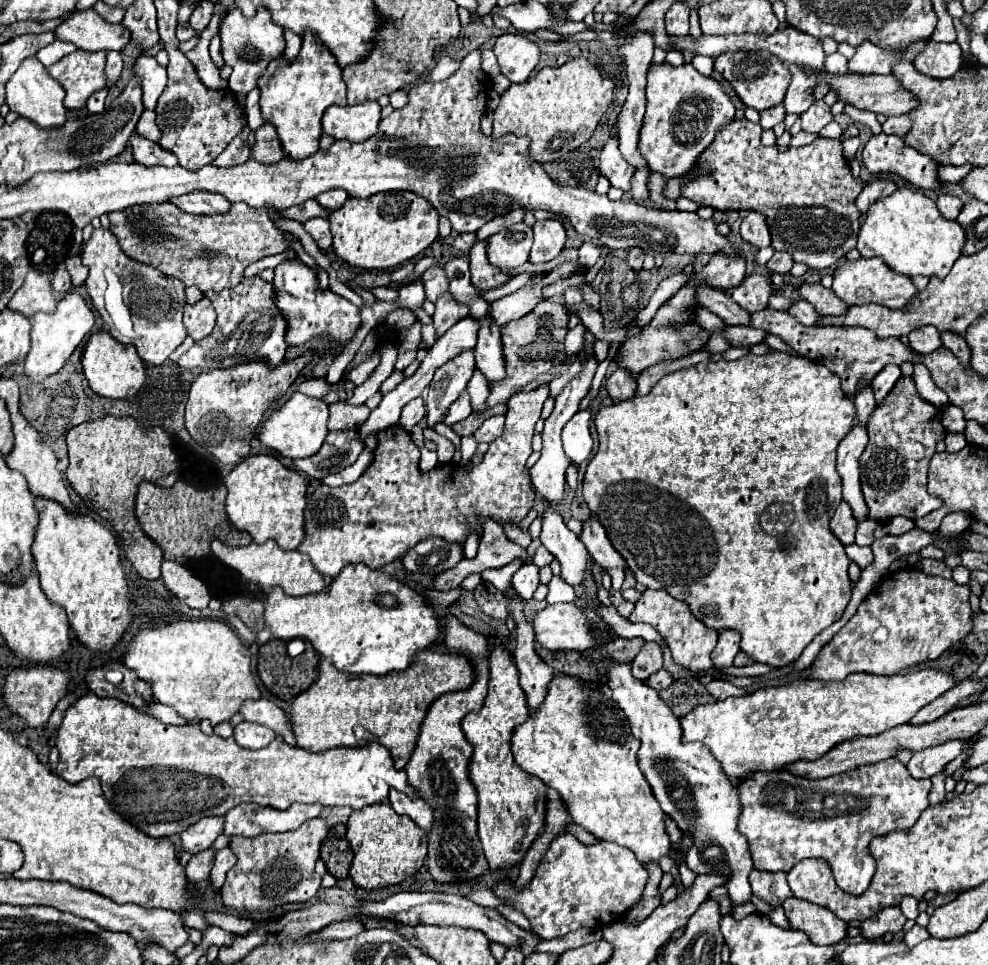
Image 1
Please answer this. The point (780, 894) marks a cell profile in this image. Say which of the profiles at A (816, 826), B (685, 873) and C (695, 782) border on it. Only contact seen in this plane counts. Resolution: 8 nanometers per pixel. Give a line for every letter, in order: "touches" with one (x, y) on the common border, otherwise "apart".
A: touches (770, 871)
B: apart
C: touches (749, 882)

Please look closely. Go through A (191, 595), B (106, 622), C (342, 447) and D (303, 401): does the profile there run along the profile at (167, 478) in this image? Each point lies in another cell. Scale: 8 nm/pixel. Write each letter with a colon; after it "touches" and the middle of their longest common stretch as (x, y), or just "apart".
A: touches (160, 568)
B: touches (118, 542)
C: apart
D: apart

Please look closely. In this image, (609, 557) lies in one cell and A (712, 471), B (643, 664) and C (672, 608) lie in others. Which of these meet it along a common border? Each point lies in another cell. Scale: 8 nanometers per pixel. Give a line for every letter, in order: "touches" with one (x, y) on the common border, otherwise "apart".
A: touches (610, 540)
B: apart
C: apart

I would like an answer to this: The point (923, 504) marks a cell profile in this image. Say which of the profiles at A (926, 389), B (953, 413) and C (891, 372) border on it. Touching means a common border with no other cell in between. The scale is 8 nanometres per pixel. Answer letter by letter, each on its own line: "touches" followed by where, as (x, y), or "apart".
A: touches (922, 397)
B: touches (942, 421)
C: touches (890, 390)

